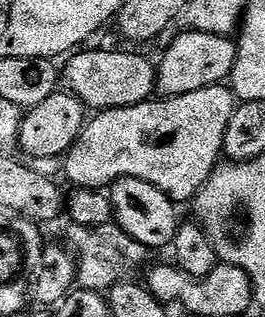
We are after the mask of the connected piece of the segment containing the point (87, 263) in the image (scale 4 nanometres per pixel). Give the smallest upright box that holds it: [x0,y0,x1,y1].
[67,223,150,294]

